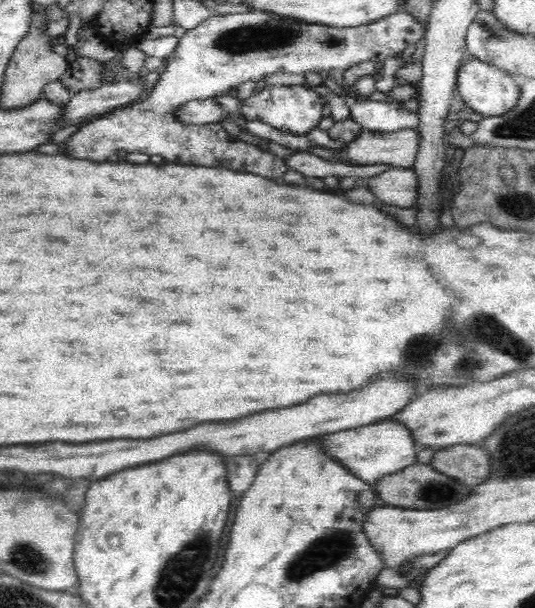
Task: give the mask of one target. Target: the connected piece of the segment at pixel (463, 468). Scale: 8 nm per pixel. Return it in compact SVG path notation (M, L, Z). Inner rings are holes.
M455 444L435 449L429 465L447 478L472 487L490 474L490 455L484 447Z

